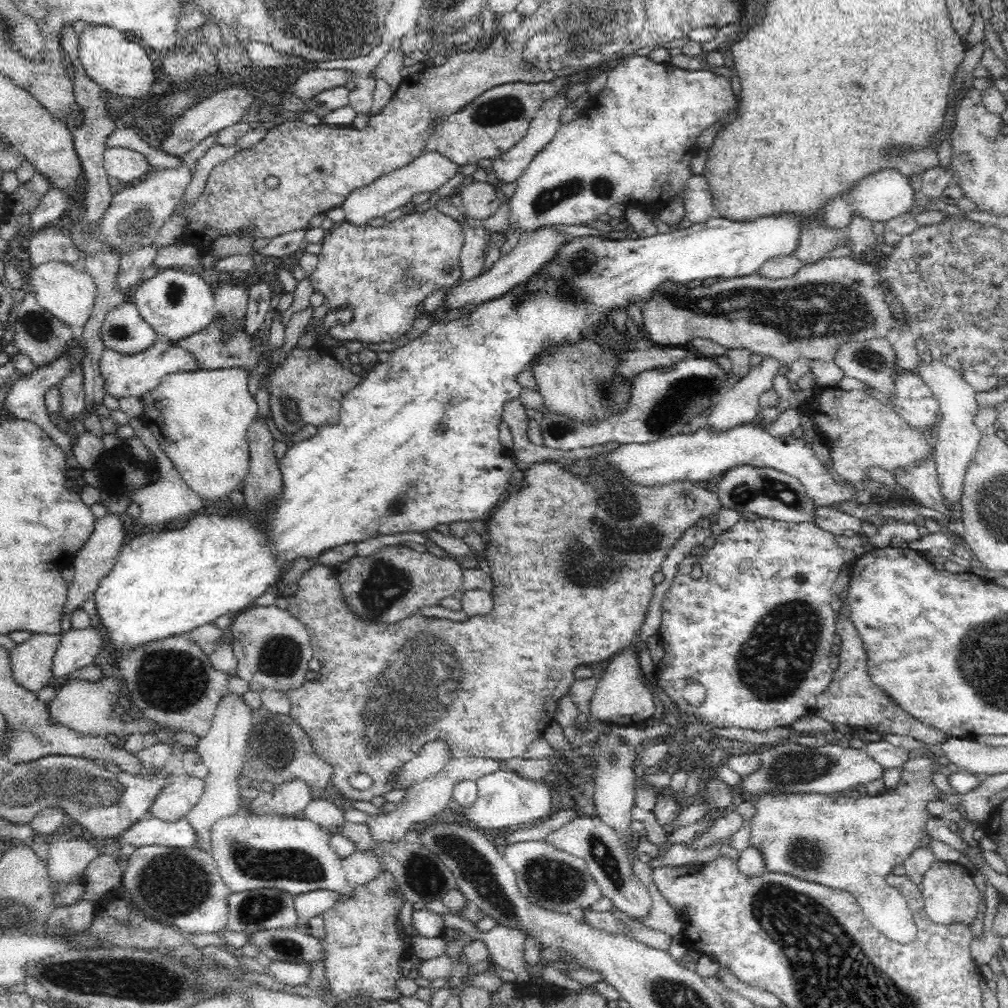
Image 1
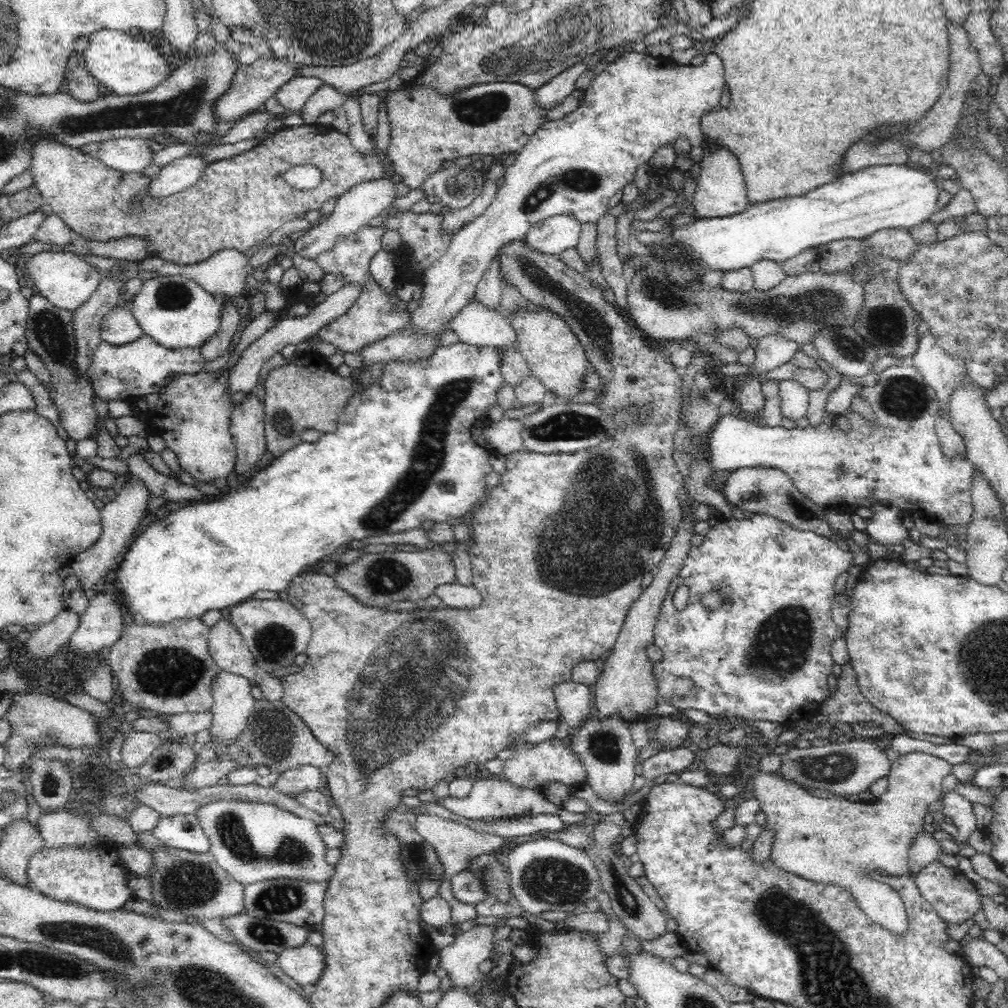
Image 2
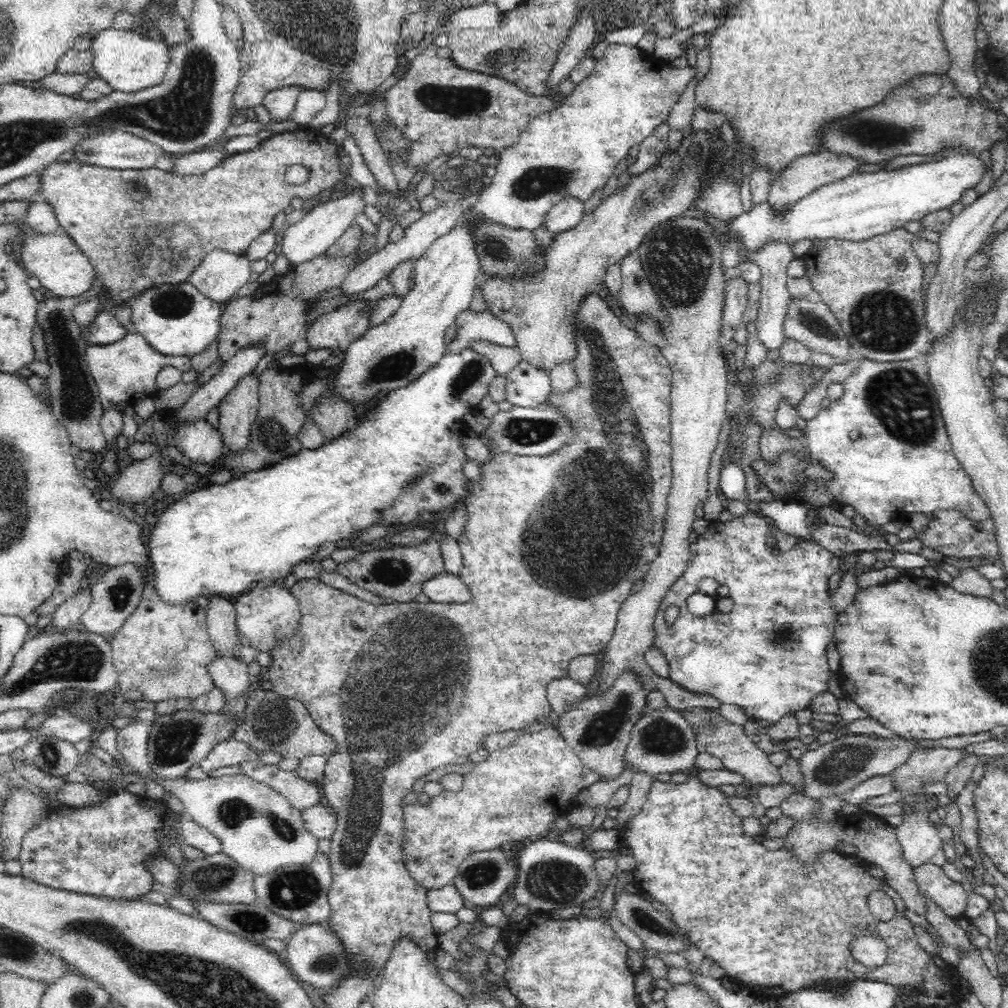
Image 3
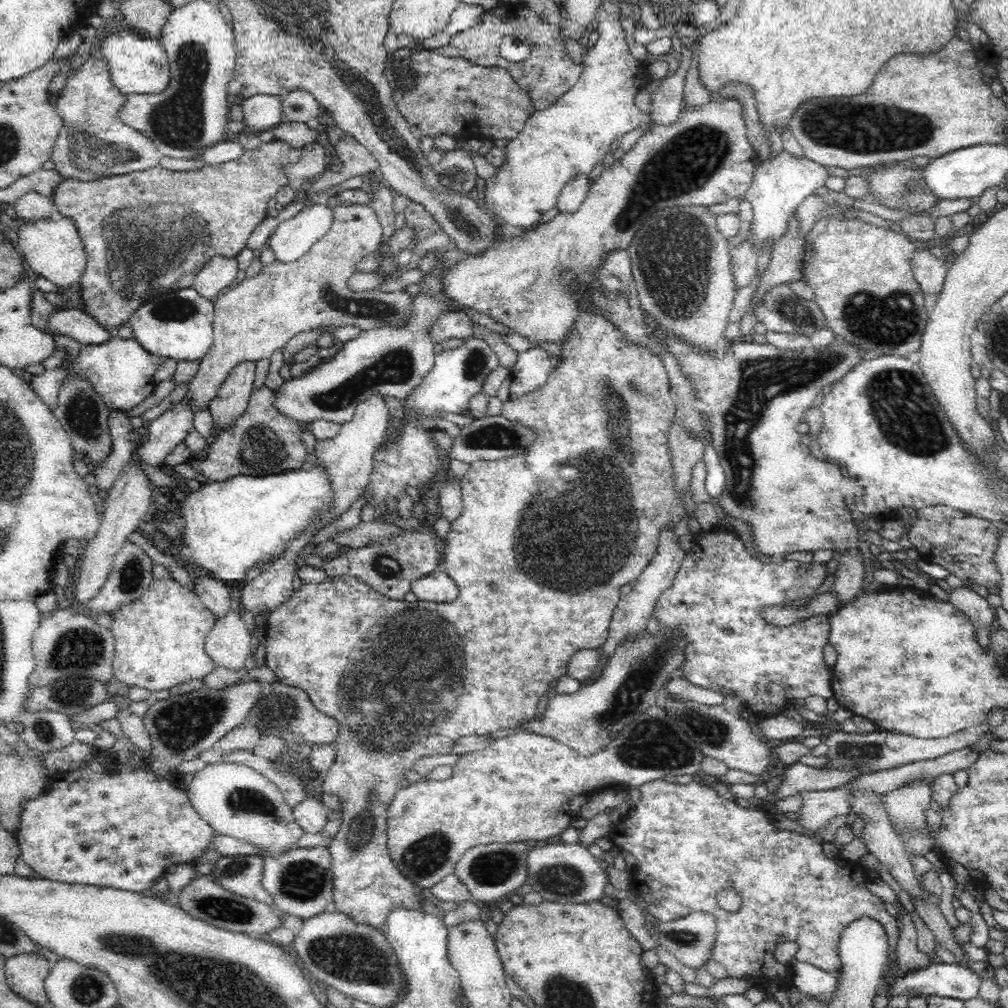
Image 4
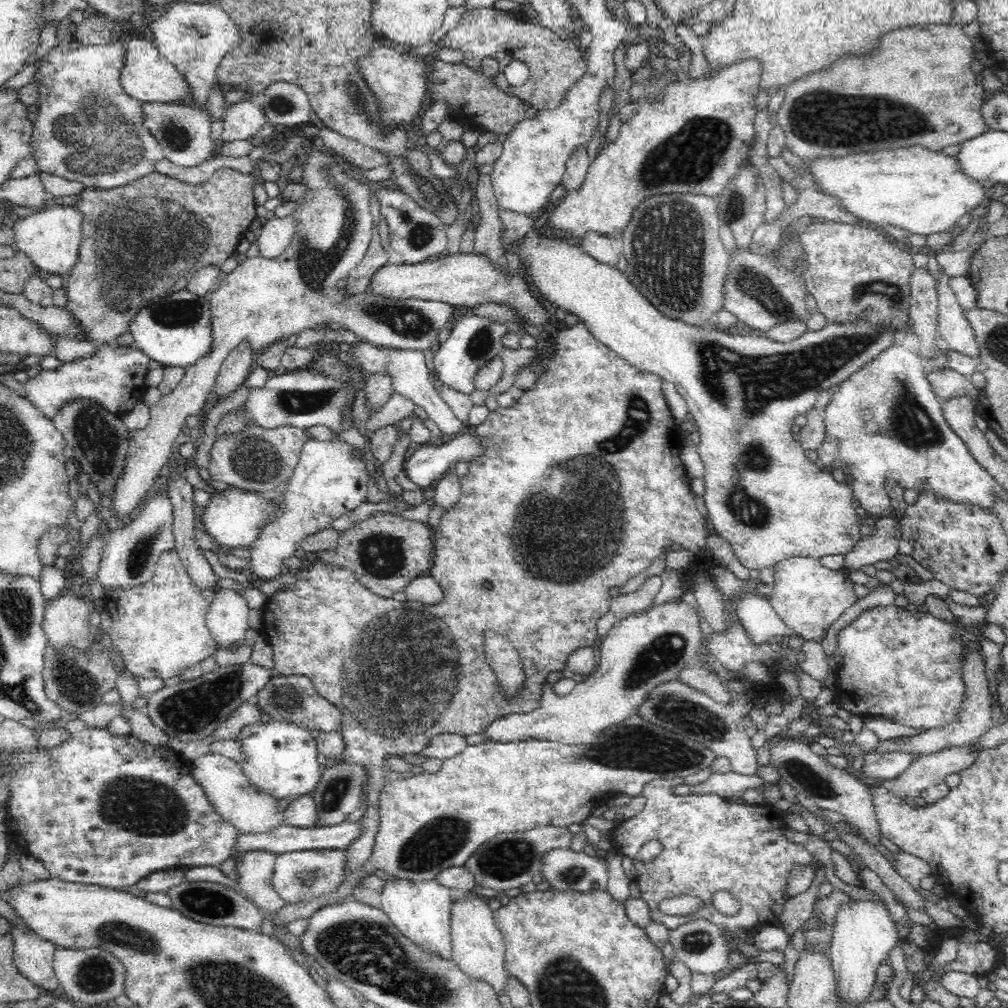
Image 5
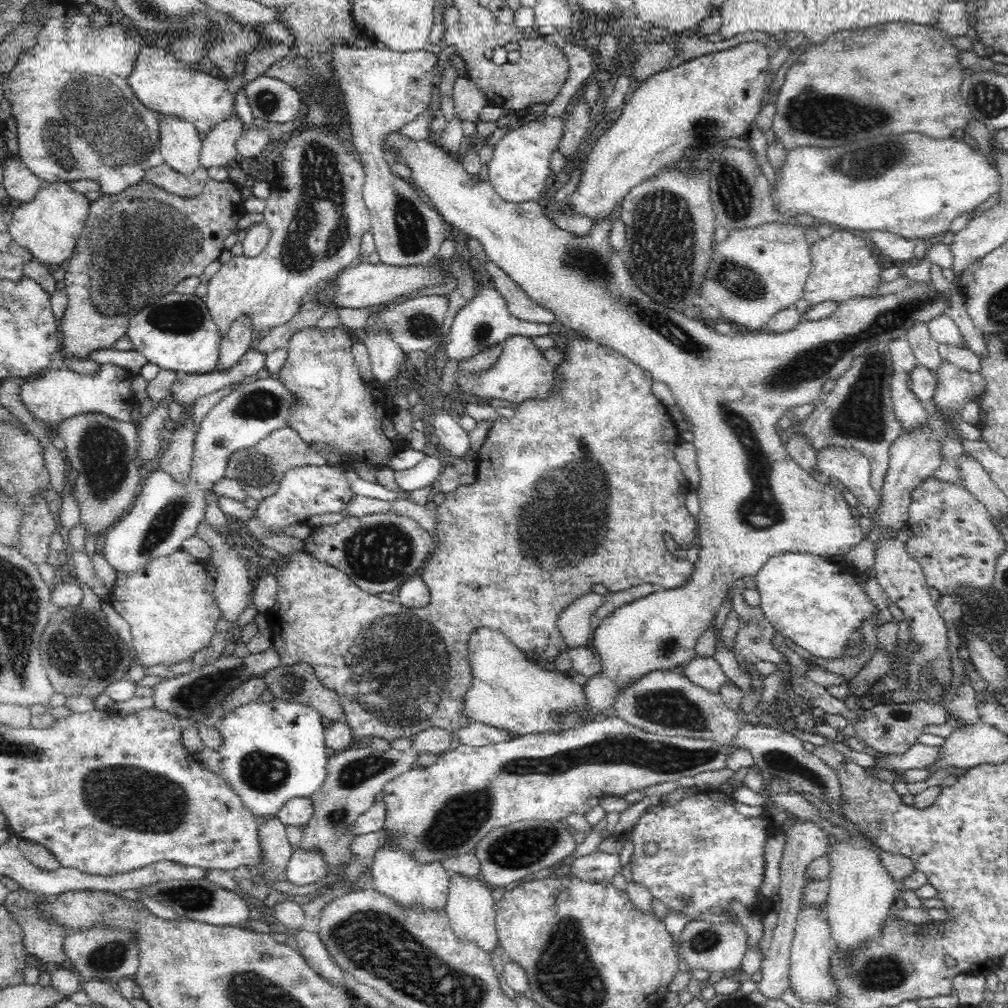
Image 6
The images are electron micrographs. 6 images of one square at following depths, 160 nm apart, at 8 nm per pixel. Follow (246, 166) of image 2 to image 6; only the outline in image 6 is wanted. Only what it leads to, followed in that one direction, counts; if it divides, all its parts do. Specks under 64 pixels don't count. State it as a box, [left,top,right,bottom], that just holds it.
[60,178,246,359]

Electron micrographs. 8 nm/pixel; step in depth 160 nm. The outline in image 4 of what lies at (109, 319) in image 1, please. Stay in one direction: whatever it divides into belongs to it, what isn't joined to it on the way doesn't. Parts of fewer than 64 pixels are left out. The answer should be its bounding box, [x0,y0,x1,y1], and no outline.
[49,309,112,345]

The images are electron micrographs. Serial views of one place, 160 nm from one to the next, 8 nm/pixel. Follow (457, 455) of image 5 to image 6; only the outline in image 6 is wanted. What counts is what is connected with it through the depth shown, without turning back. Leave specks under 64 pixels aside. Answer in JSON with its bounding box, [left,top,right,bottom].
[395,454,443,492]

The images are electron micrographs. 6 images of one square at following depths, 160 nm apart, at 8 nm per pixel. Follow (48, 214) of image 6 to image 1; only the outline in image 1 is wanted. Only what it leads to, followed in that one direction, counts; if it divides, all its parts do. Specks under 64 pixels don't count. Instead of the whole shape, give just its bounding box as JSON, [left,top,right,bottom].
[29,262,96,334]

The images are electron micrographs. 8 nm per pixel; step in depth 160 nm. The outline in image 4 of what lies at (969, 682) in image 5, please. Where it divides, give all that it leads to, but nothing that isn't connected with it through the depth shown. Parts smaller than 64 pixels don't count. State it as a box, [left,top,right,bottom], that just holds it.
[818,585,996,774]

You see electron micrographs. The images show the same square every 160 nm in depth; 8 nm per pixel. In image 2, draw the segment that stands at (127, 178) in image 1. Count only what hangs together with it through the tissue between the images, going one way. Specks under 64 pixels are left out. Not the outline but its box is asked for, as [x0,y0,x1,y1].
[98,138,153,174]

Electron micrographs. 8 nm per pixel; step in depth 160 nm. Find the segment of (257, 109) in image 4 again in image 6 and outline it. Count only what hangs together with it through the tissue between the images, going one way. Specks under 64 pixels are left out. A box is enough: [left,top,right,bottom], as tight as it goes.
[201,114,247,168]

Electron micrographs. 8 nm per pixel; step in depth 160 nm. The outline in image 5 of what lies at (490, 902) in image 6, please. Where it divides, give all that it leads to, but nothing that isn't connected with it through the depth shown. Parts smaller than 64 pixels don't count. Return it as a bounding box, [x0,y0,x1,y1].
[451,896,509,997]

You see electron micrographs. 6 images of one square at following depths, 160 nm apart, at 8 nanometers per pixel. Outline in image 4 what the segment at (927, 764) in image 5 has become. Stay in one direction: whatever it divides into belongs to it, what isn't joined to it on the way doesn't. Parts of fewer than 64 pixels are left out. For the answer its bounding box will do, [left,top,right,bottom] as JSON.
[883,776,931,856]

